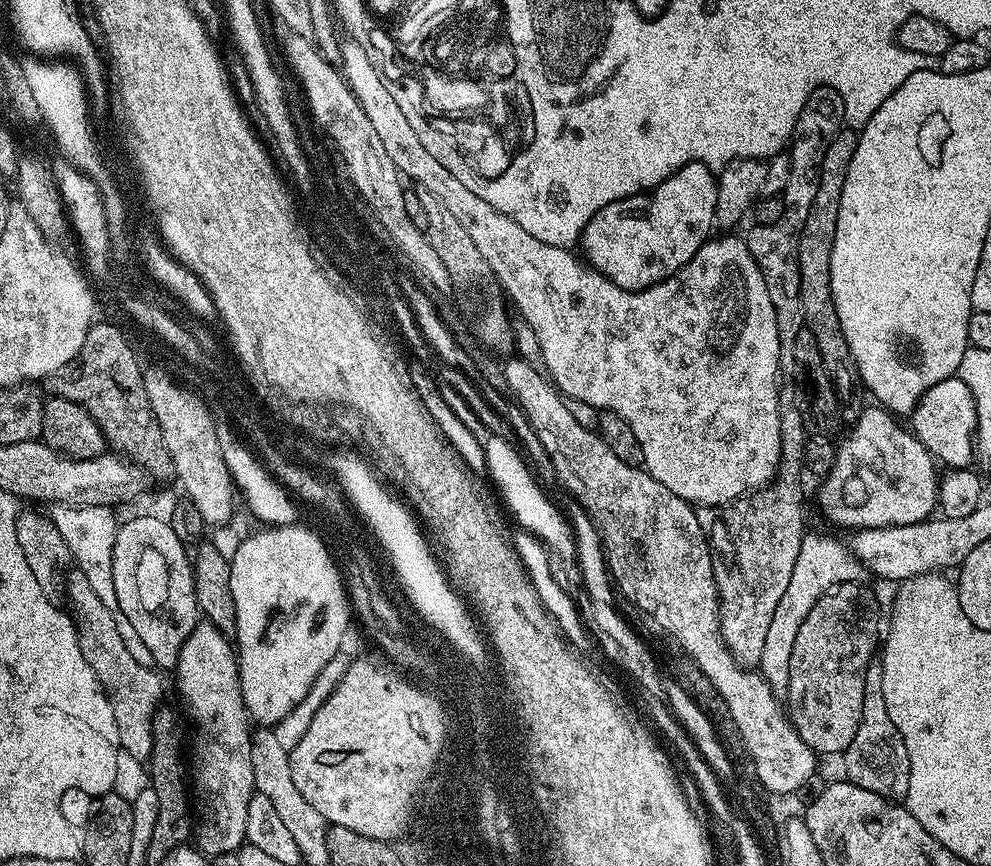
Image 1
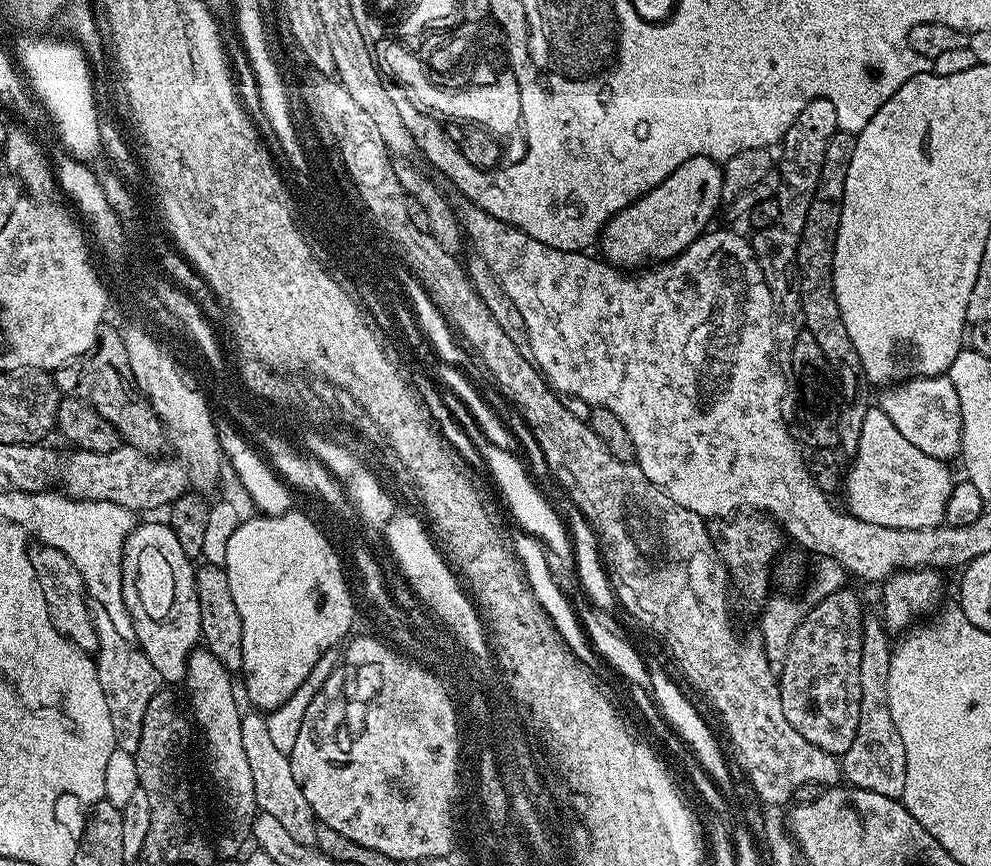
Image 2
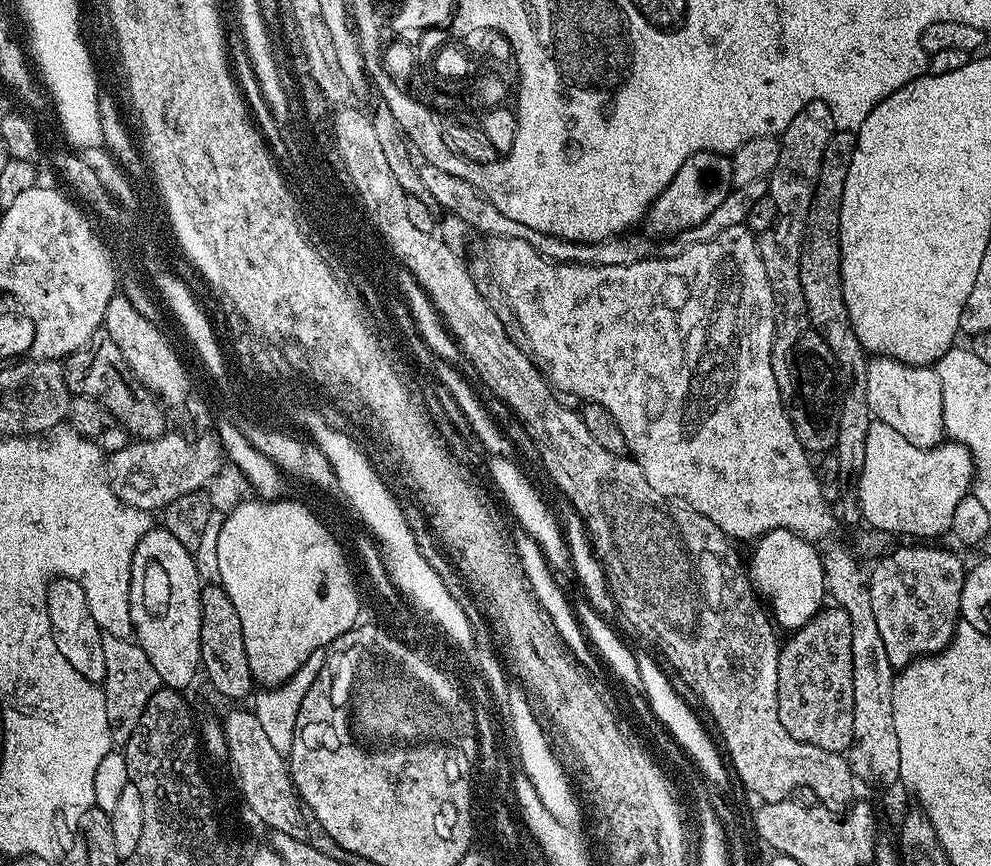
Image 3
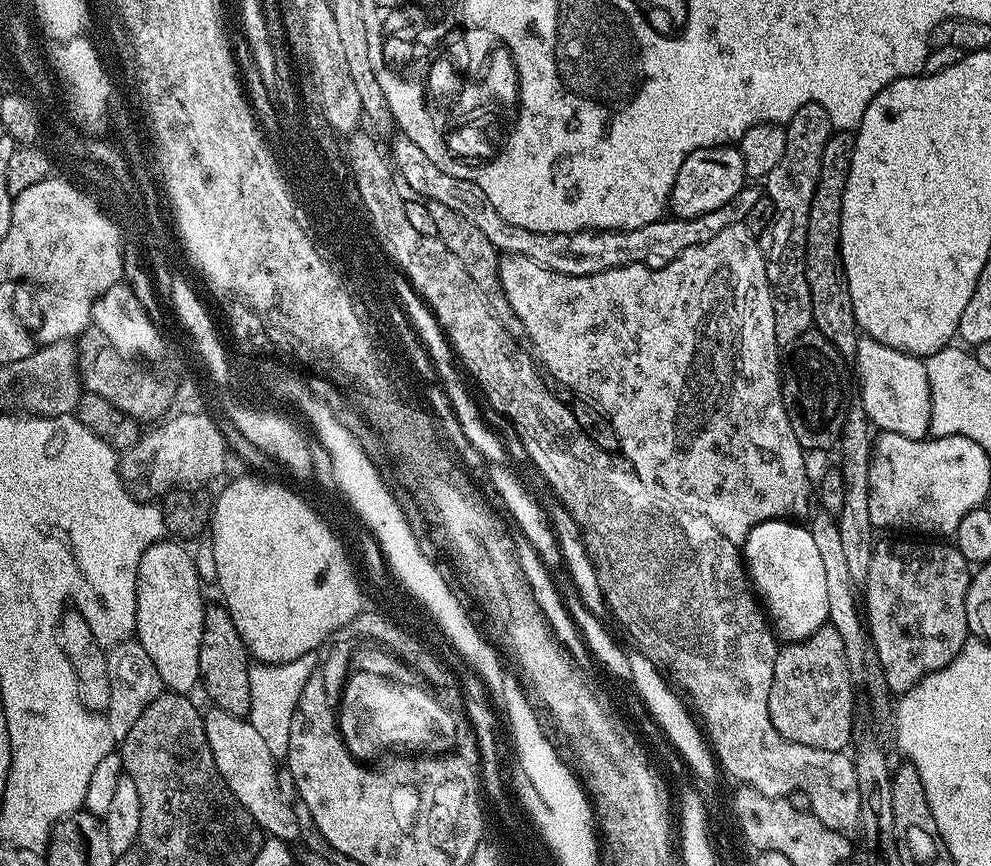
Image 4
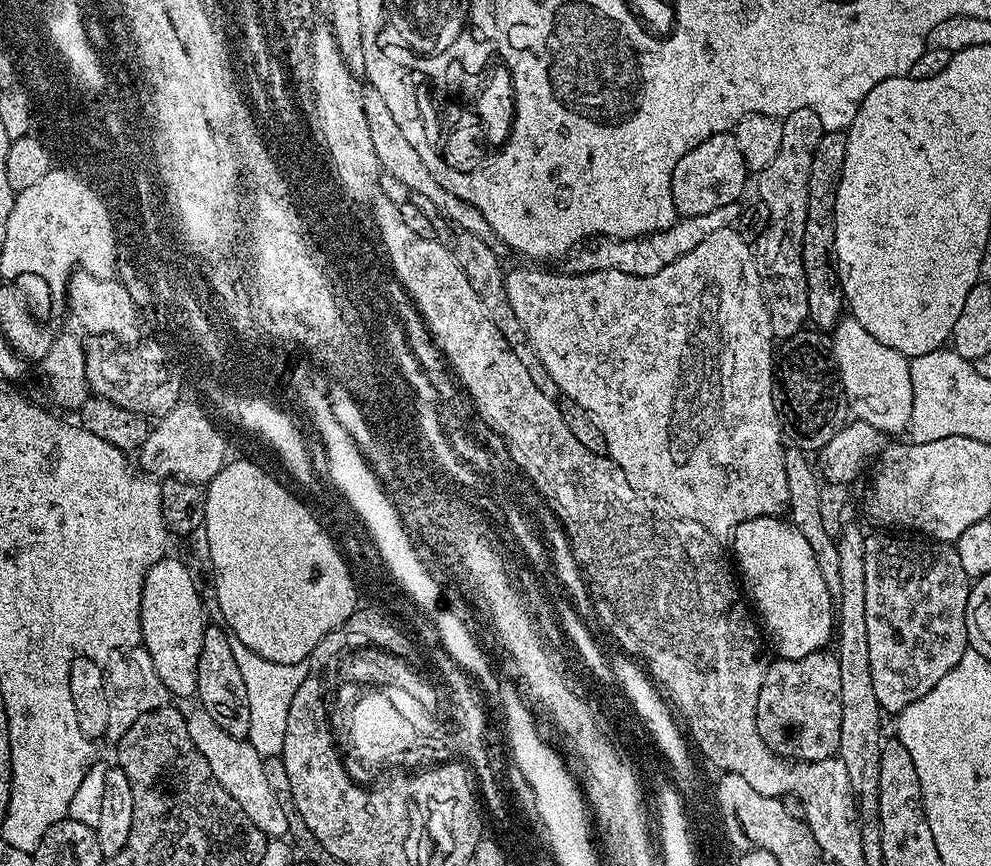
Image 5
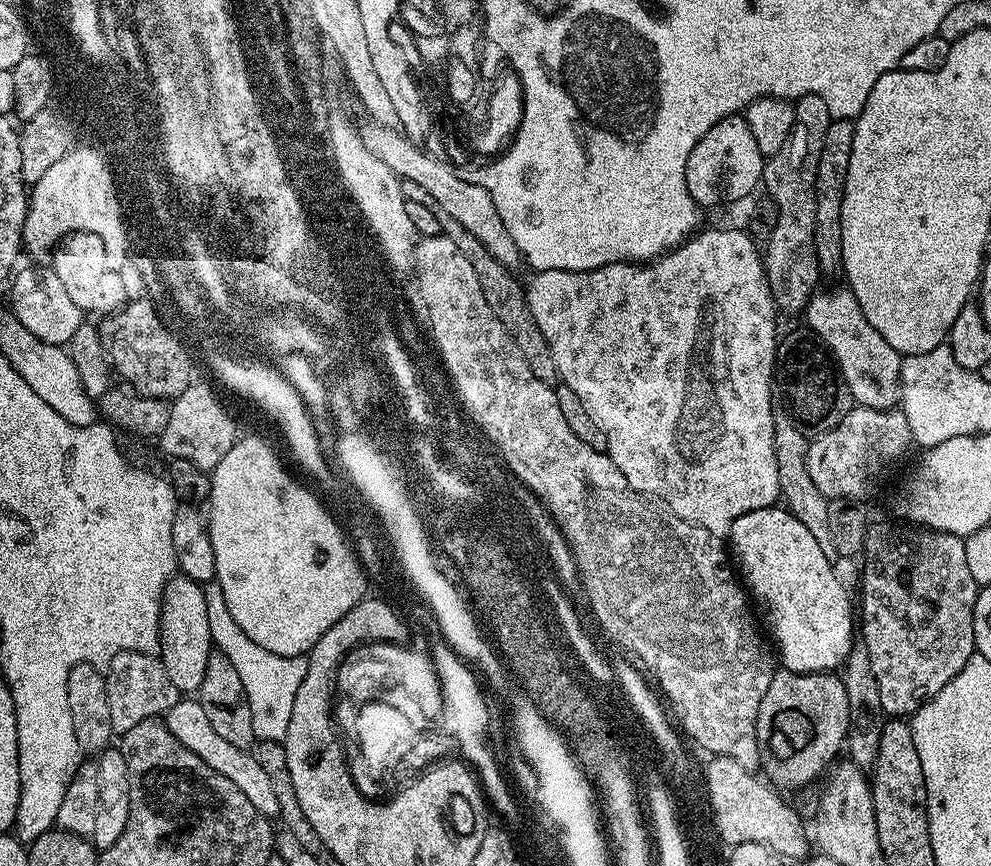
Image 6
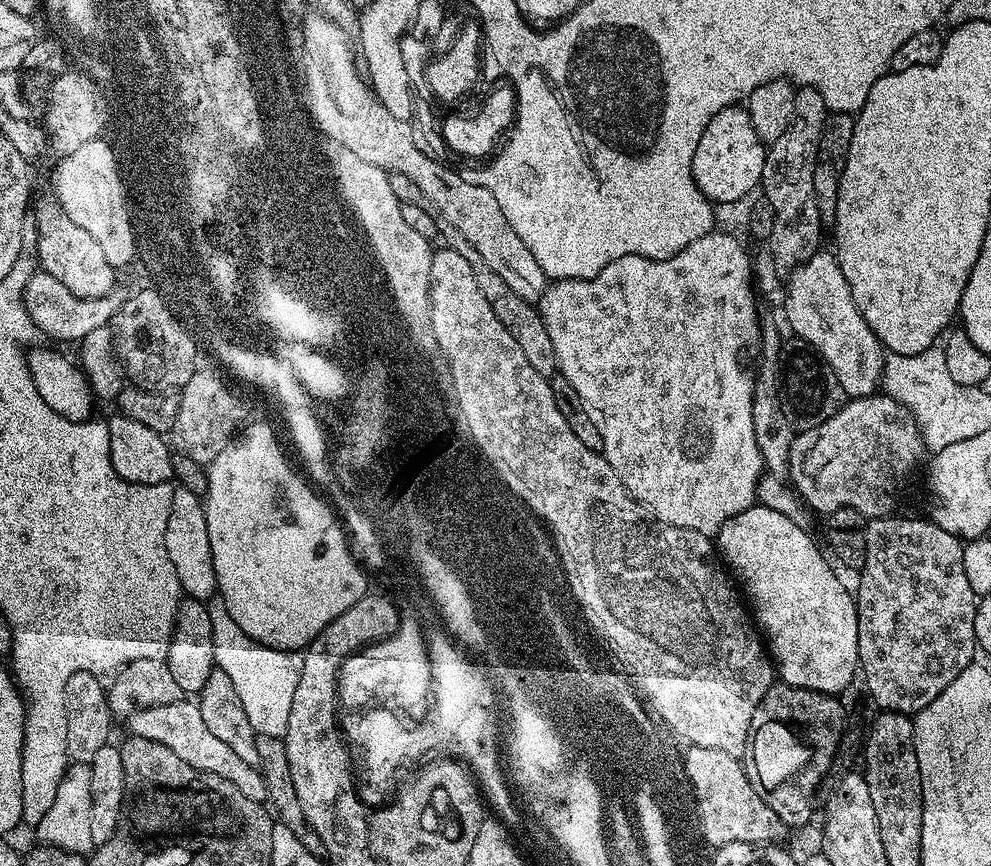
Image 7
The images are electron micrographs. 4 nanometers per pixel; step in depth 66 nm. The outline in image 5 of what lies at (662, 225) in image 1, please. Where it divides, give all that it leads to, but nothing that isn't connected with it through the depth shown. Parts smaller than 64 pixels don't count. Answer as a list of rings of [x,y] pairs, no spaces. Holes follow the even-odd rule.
[[[732,132],[714,134],[706,138],[706,142],[690,148],[687,154],[680,157],[678,166],[674,166],[672,193],[676,209],[684,216],[700,215],[726,203],[739,201],[748,184],[748,176],[748,162],[735,135]]]

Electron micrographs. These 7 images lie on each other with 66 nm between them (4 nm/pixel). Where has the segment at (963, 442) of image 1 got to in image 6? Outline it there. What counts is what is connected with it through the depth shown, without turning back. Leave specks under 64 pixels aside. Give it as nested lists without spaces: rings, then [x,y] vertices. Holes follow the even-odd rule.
[[[840,286],[833,292],[817,291],[808,299],[807,331],[811,332],[830,353],[844,385],[859,407],[886,410],[900,404],[900,353],[866,322],[866,314],[858,306],[854,294]]]

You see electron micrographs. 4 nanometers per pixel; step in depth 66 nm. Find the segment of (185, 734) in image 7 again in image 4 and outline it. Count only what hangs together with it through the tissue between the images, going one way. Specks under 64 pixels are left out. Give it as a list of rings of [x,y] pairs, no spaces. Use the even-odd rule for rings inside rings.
[[[212,706],[209,712],[203,713],[204,717],[204,733],[206,734],[206,742],[212,751],[212,757],[216,763],[216,768],[220,771],[220,776],[224,780],[224,784],[232,791],[233,798],[249,812],[254,818],[254,822],[268,836],[276,836],[280,840],[296,842],[300,839],[300,831],[298,830],[298,812],[284,801],[284,796],[280,793],[280,780],[276,777],[276,768],[278,761],[270,754],[266,742],[258,734],[258,730],[254,730],[252,723],[243,716],[235,716],[234,714],[226,714],[226,710]]]

